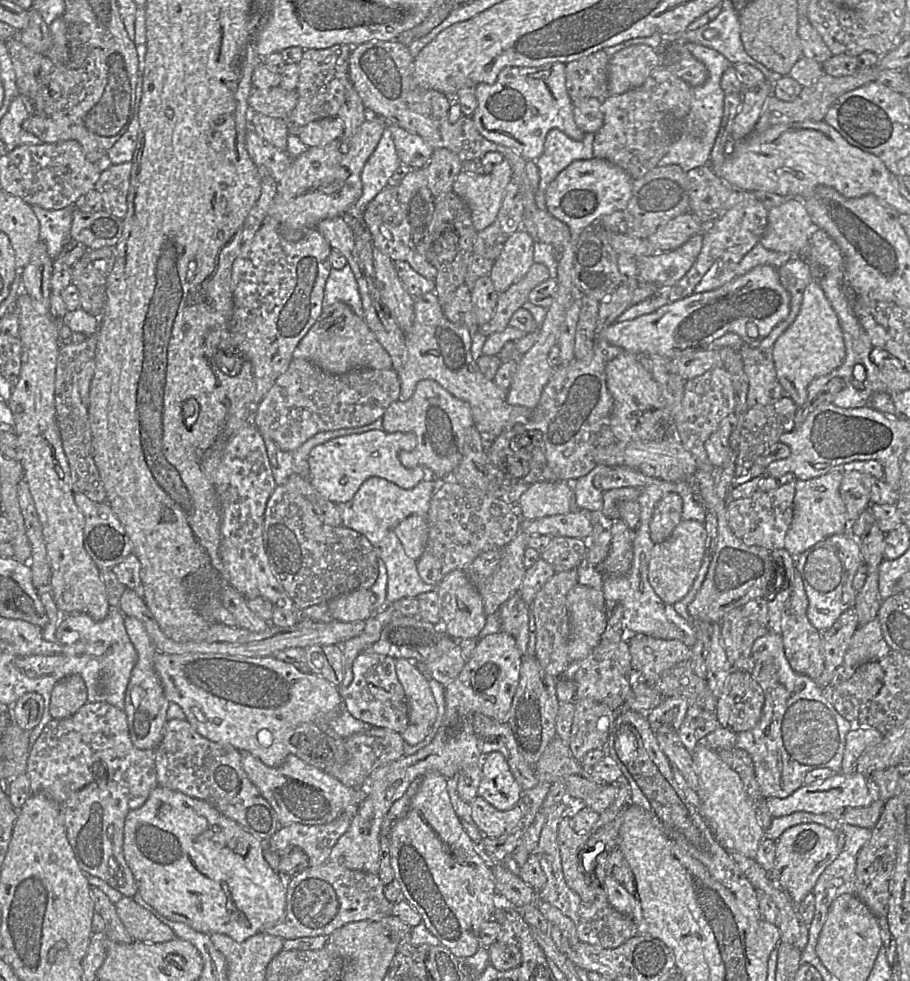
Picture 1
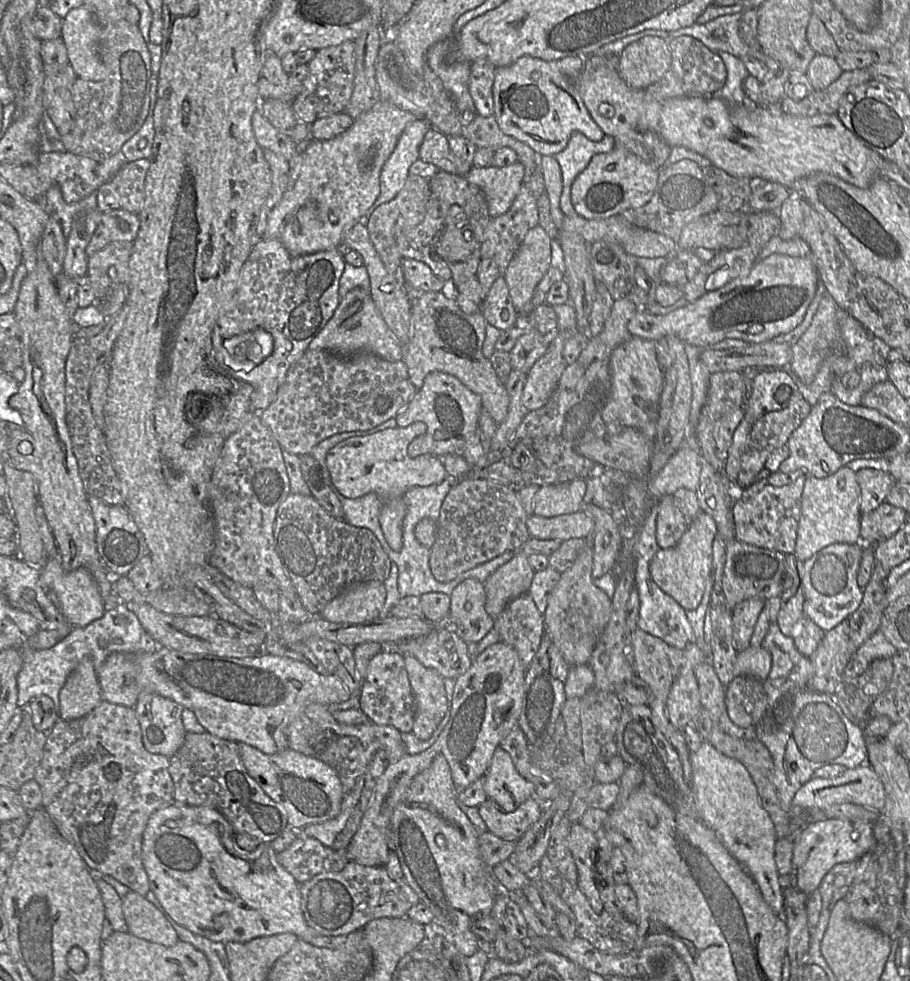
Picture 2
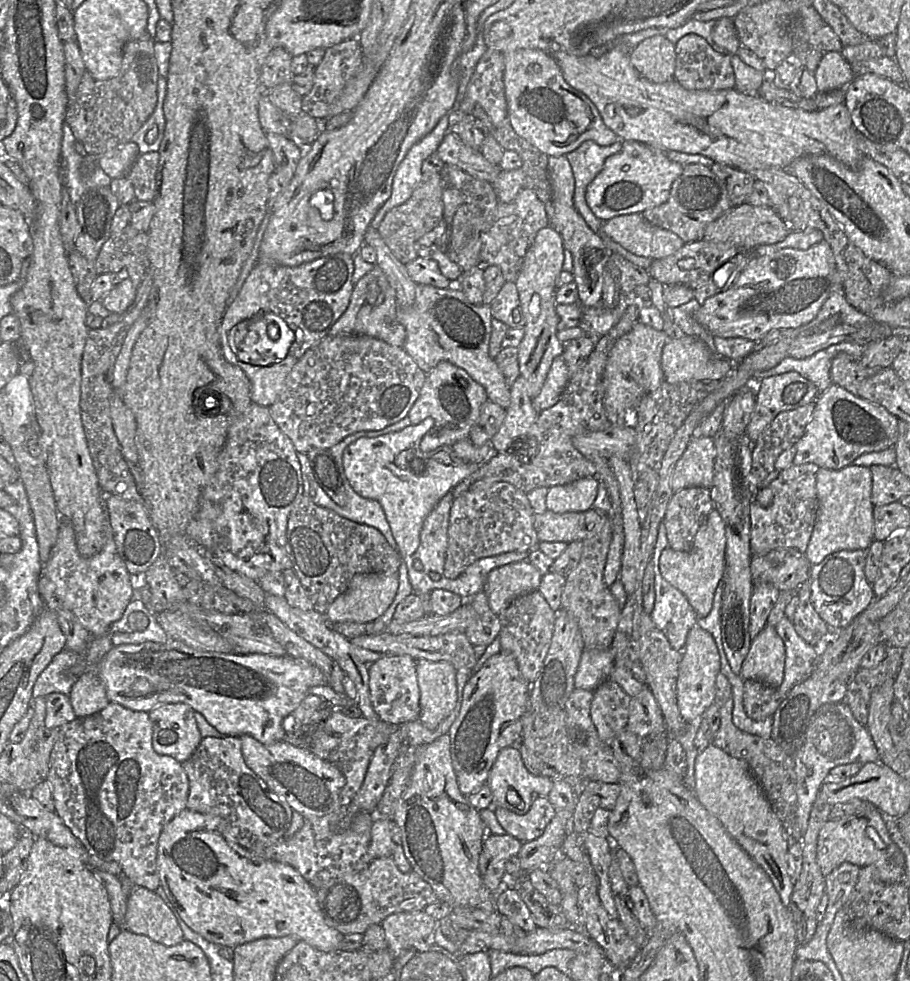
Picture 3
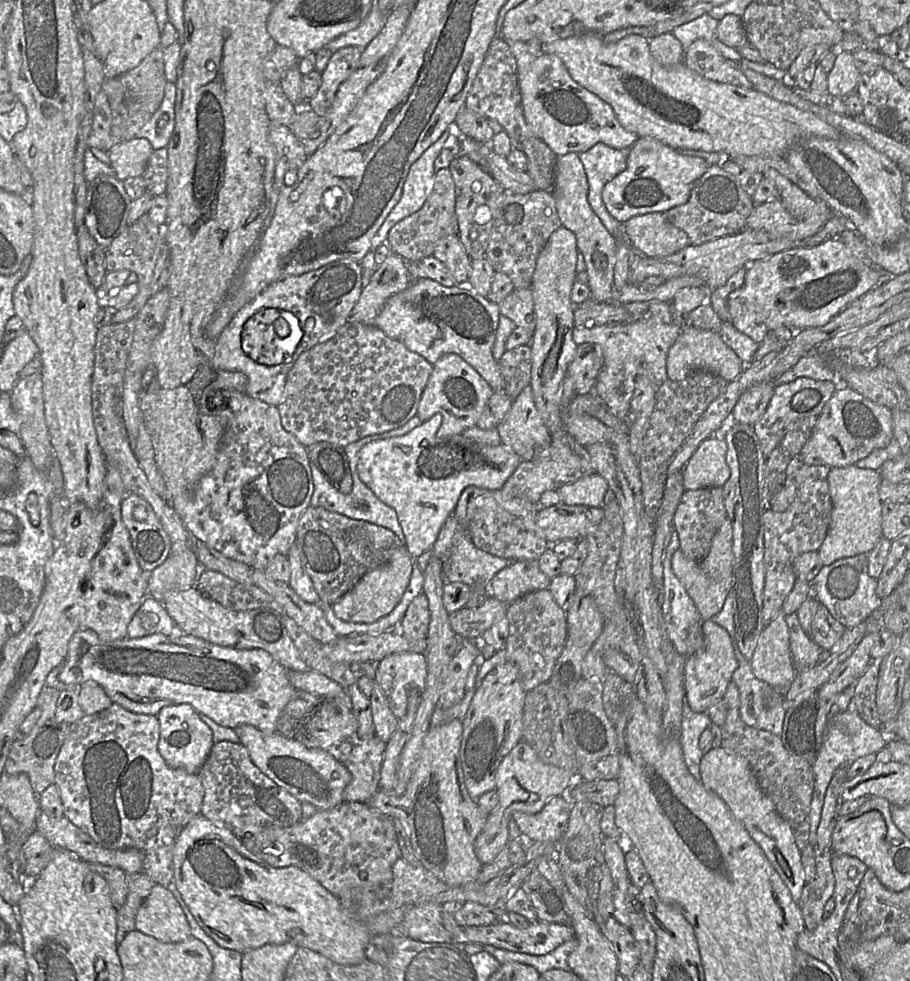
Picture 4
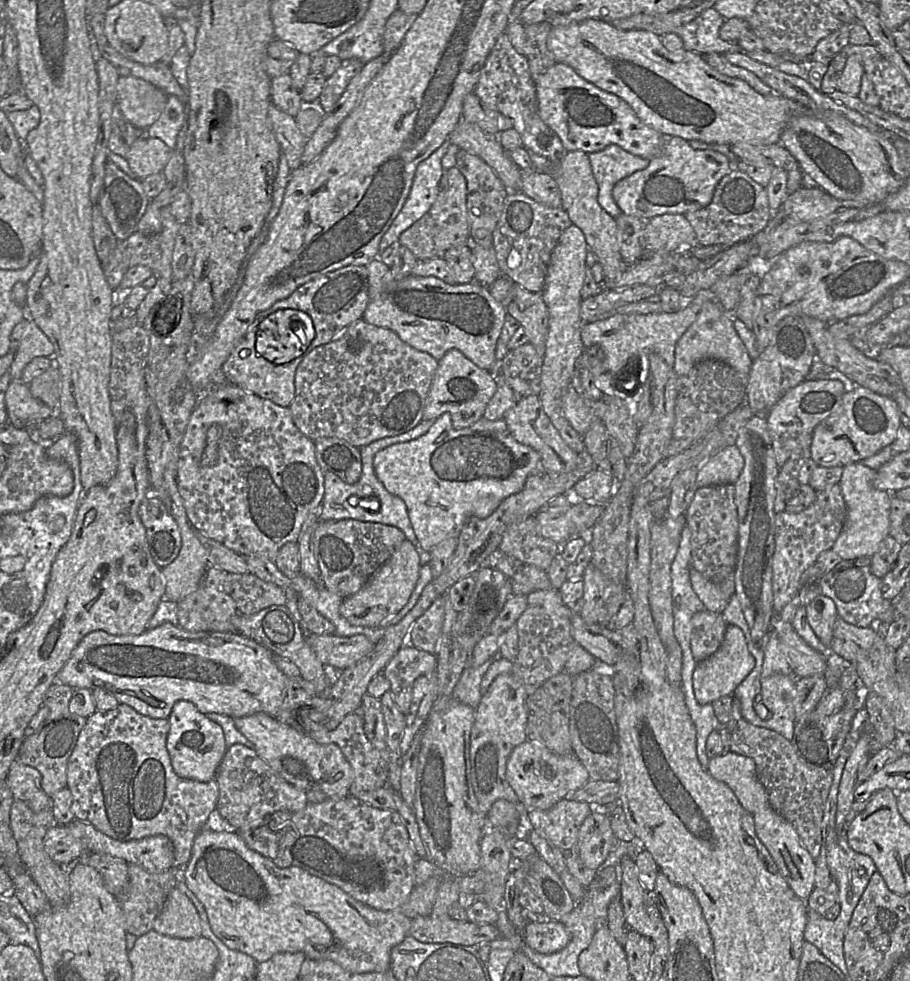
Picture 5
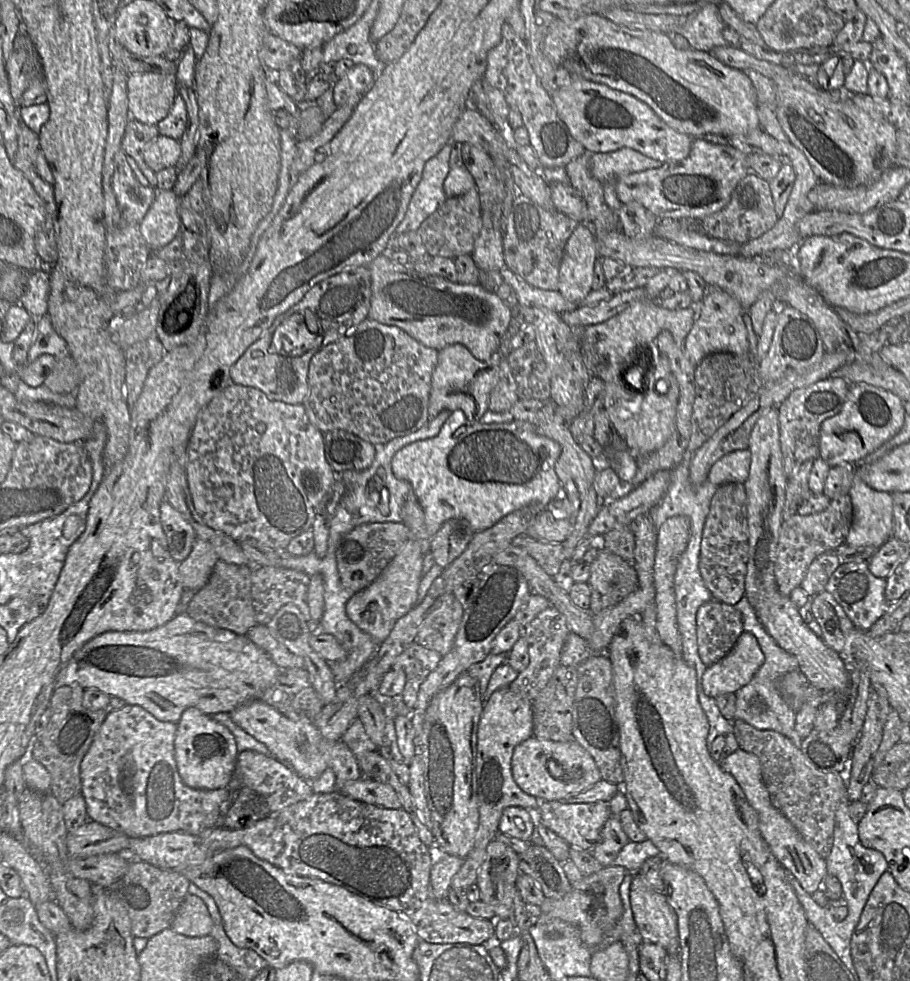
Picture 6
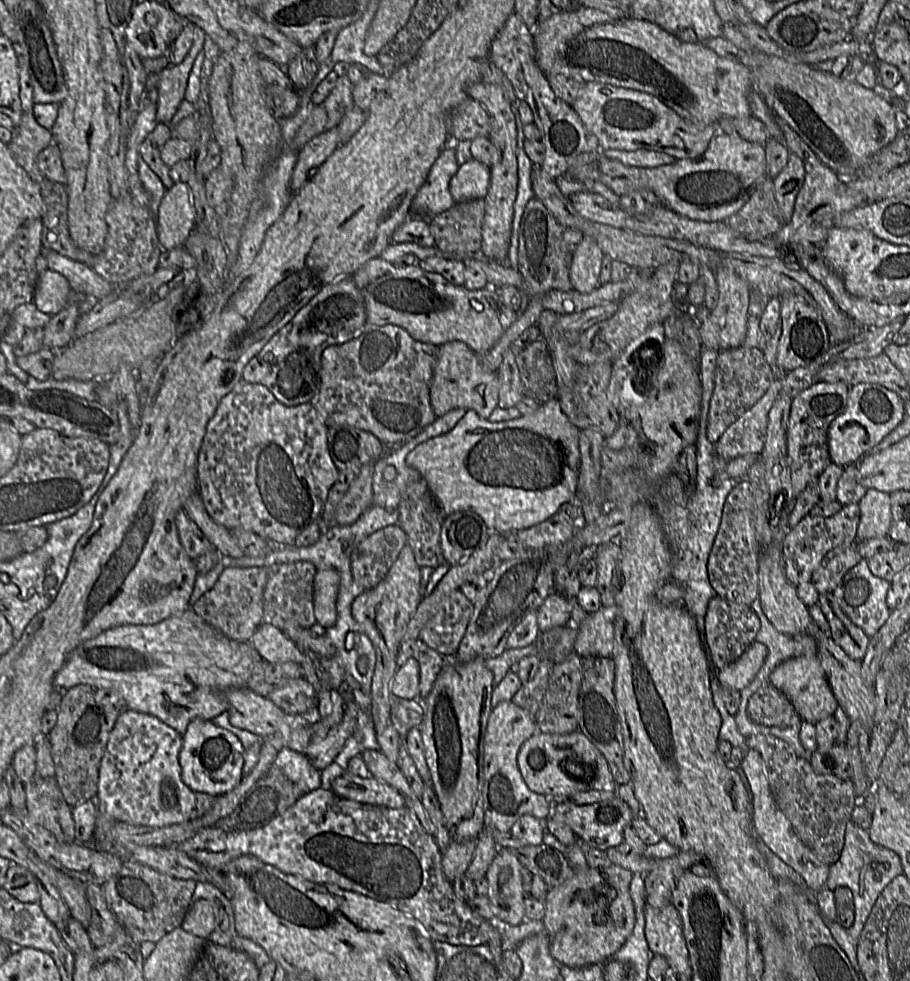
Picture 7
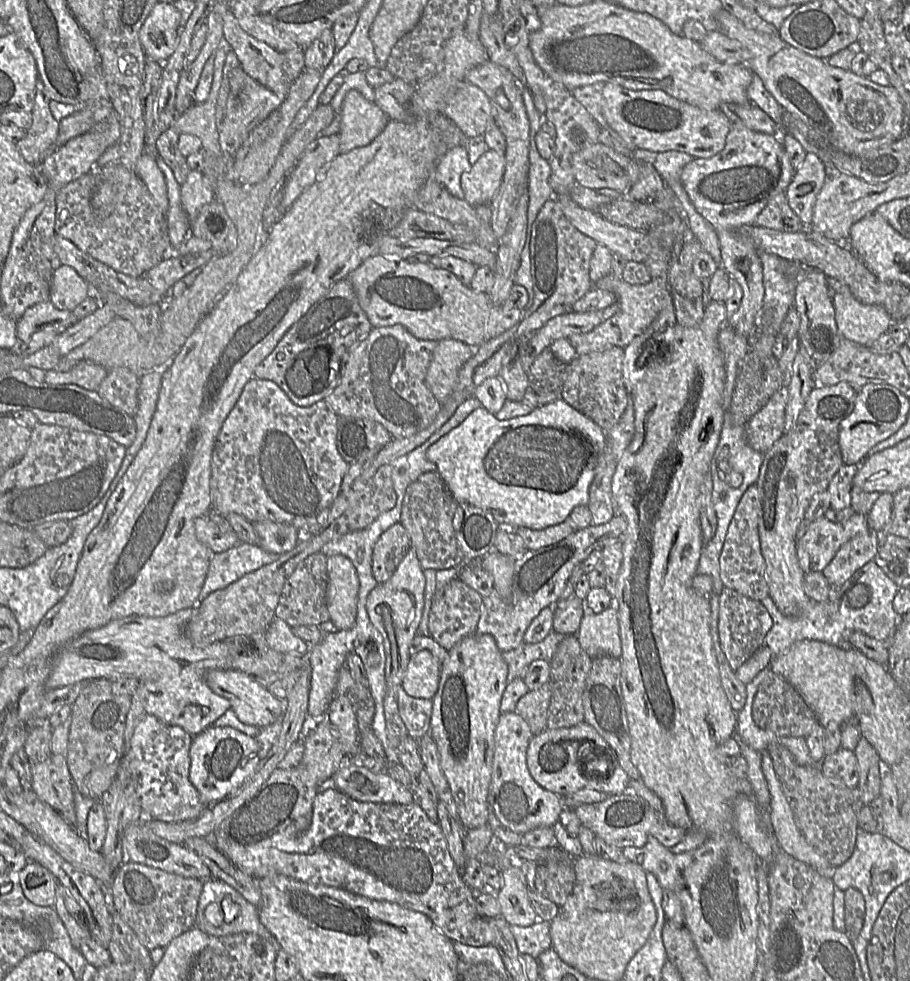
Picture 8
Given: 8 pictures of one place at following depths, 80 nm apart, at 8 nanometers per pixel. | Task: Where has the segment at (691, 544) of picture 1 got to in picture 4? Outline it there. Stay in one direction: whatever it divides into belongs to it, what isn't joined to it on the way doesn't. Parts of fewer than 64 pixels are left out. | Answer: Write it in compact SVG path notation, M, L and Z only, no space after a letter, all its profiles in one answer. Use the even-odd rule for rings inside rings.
M728 518L716 532L709 553L701 561L688 558L681 550L671 555L671 568L694 601L701 619L708 620L722 609L732 585L733 559L732 523Z

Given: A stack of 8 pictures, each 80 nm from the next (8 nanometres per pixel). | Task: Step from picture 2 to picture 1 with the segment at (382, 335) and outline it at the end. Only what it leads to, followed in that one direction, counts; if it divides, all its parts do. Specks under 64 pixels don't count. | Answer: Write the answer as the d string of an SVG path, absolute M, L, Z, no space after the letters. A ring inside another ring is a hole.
M343 302L323 308L315 324L297 345L294 359L306 359L332 375L340 375L361 368L381 370L392 366L390 355L378 342L364 319Z

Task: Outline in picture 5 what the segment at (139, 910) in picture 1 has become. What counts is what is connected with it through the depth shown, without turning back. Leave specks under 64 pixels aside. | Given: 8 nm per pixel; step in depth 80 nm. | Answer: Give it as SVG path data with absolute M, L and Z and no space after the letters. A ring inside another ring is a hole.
M175 888L155 919L153 930L173 938L194 939L202 934L201 918L192 900Z

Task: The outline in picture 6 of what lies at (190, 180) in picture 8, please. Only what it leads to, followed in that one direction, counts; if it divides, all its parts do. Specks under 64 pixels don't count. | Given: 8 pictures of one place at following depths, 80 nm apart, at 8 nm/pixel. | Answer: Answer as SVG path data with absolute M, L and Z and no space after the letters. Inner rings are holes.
M172 189L156 191L153 202L139 223L141 234L152 249L162 248L180 236L180 205L181 197Z

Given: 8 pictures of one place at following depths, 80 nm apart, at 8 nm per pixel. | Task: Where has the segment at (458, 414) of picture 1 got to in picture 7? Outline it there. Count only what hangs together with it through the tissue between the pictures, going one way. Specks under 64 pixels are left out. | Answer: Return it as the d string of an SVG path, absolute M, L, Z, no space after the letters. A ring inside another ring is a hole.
M456 340L440 346L430 385L431 405L437 417L451 409L465 408L474 410L481 418L487 419L498 407L499 388L497 372L483 367L479 355L466 343Z

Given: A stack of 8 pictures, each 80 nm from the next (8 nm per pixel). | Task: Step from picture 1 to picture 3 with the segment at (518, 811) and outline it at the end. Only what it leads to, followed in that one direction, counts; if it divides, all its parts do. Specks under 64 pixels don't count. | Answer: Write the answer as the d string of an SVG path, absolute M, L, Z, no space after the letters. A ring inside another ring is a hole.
M547 797L537 798L525 814L501 807L491 808L505 833L523 843L540 837L557 811Z

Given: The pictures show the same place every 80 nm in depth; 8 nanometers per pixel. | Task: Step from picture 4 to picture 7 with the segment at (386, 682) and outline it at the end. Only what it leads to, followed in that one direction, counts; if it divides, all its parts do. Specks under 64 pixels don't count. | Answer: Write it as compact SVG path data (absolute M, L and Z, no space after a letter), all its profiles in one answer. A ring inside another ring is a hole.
M417 638L401 642L397 656L398 666L402 666L410 658L416 659L420 668L419 694L417 696L425 698L430 693L437 675L445 664L445 657Z

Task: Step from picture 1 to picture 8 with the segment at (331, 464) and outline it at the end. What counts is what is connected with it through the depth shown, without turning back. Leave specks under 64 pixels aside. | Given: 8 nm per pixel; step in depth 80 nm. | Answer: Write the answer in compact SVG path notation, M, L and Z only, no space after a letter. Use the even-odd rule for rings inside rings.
M559 399L536 408L528 415L509 420L498 420L494 414L488 412L483 407L475 409L460 425L433 443L427 449L426 457L436 465L436 471L458 503L470 504L489 512L501 526L514 530L519 527L539 530L564 522L575 507L588 504L589 488L595 477L598 464L605 457L606 449L606 432L590 418L572 408L562 399Z

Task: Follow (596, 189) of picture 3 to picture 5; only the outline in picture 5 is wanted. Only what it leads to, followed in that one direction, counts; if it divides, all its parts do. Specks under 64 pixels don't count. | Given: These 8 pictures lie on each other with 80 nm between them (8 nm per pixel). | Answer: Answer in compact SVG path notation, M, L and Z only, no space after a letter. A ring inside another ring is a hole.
M680 137L663 138L658 155L649 165L617 182L613 198L622 213L649 219L663 214L685 214L706 207L720 180L734 170L737 159L715 150L696 150Z

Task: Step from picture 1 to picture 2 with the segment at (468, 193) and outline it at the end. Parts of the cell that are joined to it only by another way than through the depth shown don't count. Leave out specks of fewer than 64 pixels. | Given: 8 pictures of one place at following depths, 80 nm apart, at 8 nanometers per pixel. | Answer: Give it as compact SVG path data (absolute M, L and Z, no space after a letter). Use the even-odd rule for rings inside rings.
M519 162L503 167L472 167L464 177L482 190L487 201L489 215L494 218L505 213L518 195L524 184L524 167Z

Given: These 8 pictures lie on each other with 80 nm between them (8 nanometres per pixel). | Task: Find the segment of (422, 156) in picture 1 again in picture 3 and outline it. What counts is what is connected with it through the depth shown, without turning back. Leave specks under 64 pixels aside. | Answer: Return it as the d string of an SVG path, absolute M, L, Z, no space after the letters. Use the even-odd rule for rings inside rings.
M447 132L435 154L445 165L457 166L468 174L492 182L501 168L485 159L479 149L466 145L457 135Z

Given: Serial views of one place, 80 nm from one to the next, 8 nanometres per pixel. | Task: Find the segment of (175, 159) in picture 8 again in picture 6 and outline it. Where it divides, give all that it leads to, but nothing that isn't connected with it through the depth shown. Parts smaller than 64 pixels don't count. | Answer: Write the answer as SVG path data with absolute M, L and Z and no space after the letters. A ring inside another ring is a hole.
M131 119L126 124L121 142L121 149L127 158L134 158L151 186L156 185L156 172L143 160L142 151L145 146L159 136L157 125L143 124Z

